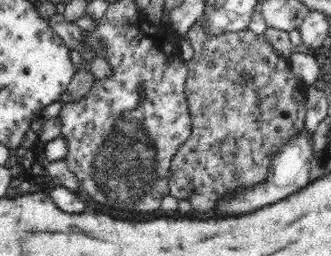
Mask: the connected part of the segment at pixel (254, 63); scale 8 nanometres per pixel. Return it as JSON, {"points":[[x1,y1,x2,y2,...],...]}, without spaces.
{"points":[[200,19,196,20,194,25,185,33,184,38,190,41,192,49,194,49,193,57,187,61,188,75,186,78,186,99,190,110,192,129,190,137,178,148,174,154,169,169,169,194,176,199,186,199,194,205,196,211,200,213,214,213,215,203,220,198,229,198,238,190,245,190,248,186,262,183,267,179,268,172,275,153,278,153,282,145,286,145,286,141,290,141,294,135,304,131,305,129,305,113,306,113,306,89,308,87,304,81,297,81,292,76,288,58,281,56,266,39,265,34,257,34,248,28,239,32,224,32,220,35,210,35,208,30,204,30]]}

